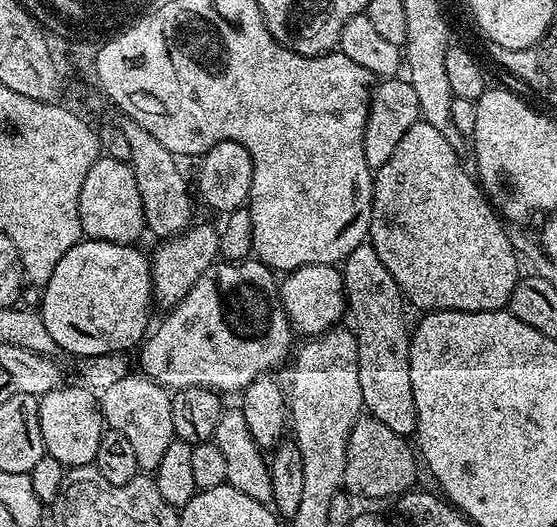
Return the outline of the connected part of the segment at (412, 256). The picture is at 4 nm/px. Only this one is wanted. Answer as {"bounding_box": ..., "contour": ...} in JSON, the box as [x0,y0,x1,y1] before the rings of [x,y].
{"bounding_box":[368,121,517,312],"contour":[[[418,121],[406,129],[402,136],[402,141],[398,141],[398,149],[394,149],[390,161],[386,165],[375,168],[374,178],[372,180],[372,216],[368,222],[368,239],[372,248],[382,257],[382,265],[390,269],[394,281],[400,287],[400,293],[404,296],[409,304],[416,307],[424,307],[425,312],[429,311],[498,311],[508,306],[508,298],[514,289],[517,281],[514,251],[508,240],[508,231],[502,222],[495,207],[489,203],[484,192],[480,189],[480,184],[470,174],[466,168],[460,164],[461,156],[452,151],[450,144],[438,133],[434,126]]]}

